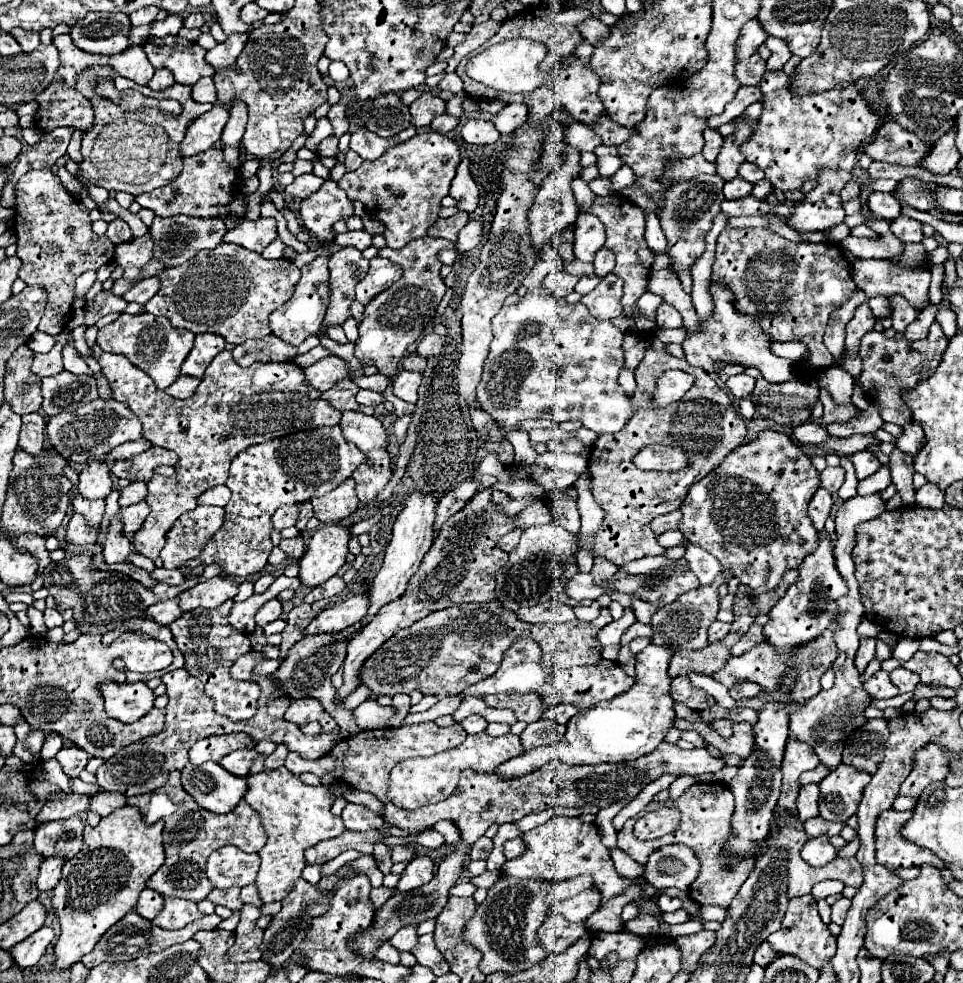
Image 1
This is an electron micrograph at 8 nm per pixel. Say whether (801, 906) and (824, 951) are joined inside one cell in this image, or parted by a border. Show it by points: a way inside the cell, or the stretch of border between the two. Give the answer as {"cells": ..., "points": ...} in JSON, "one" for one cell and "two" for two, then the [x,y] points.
{"cells":"one","points":[[820,943],[821,952]]}

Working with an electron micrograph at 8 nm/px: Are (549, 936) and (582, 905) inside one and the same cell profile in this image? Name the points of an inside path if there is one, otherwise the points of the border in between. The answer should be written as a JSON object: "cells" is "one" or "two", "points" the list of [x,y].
{"cells":"two","points":[[548,911],[550,913],[561,913],[561,916],[564,916],[568,921],[584,922]]}

